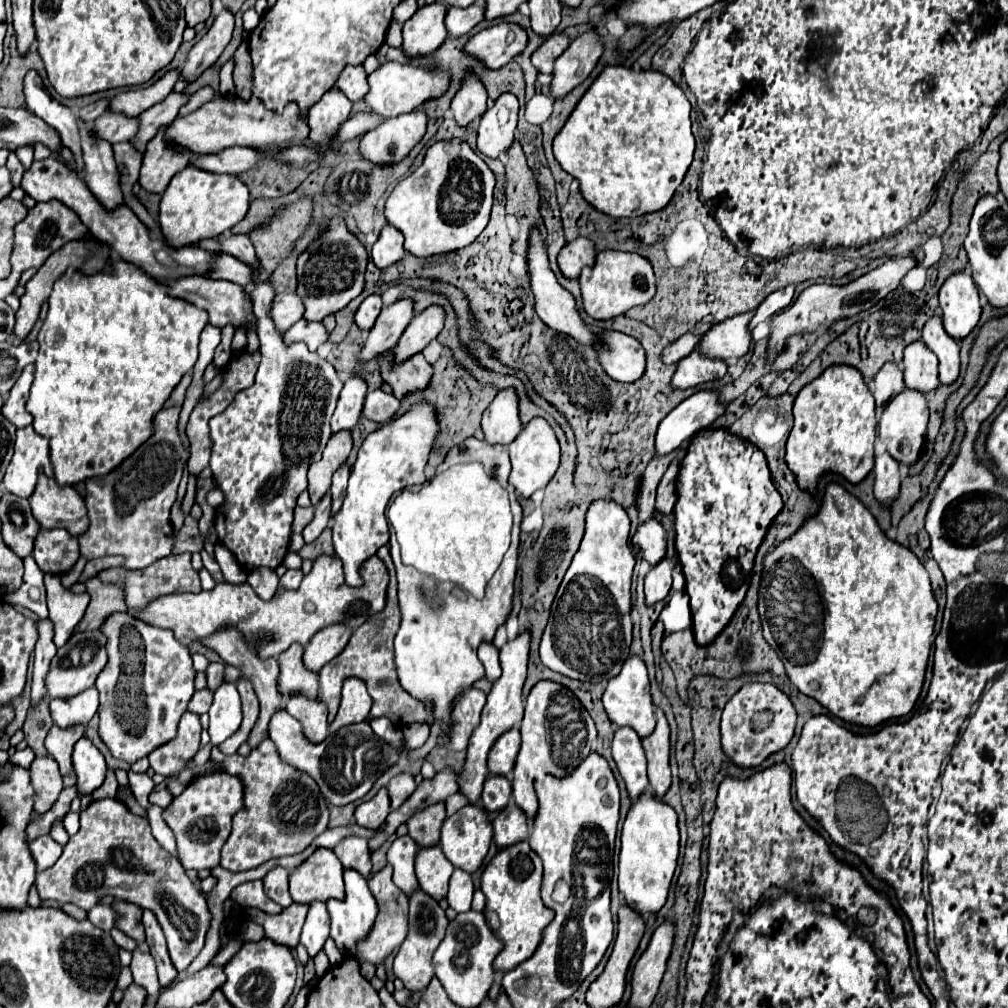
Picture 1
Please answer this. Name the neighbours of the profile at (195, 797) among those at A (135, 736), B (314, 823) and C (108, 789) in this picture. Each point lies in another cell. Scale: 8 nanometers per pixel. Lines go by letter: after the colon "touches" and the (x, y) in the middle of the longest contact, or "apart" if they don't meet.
A: apart
B: touches (235, 813)
C: apart

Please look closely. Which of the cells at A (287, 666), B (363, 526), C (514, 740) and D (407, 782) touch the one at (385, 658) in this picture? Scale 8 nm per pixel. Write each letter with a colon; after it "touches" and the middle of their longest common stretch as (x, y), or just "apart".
A: touches (318, 685)
B: touches (380, 547)
C: apart
D: apart

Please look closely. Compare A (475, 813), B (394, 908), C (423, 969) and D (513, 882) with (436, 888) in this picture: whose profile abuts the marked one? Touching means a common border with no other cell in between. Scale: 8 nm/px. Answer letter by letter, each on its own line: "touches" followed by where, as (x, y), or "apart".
A: touches (446, 857)
B: apart
C: touches (429, 895)
D: apart

